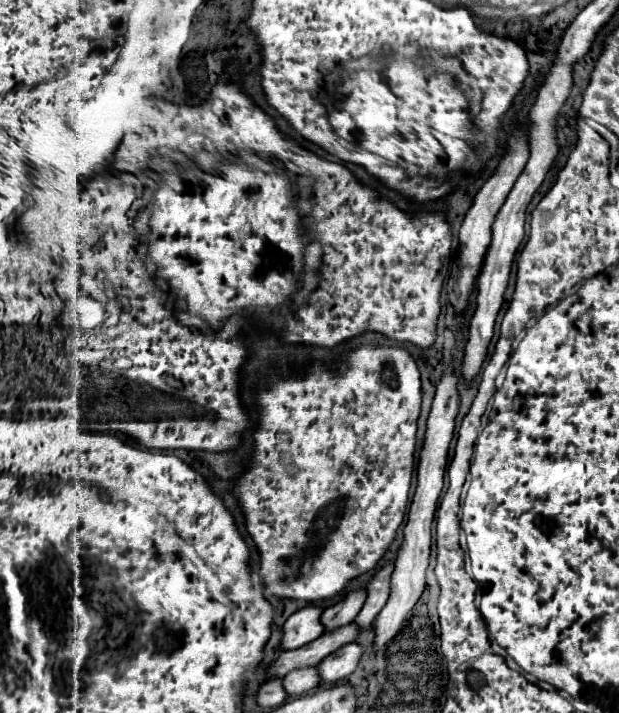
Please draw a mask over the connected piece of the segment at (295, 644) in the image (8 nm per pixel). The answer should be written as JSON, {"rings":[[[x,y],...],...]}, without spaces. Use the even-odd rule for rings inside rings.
{"rings":[[[317,605],[303,607],[295,611],[283,625],[283,649],[299,649],[307,643],[311,643],[315,637],[325,633],[325,627],[321,623],[323,609]]]}

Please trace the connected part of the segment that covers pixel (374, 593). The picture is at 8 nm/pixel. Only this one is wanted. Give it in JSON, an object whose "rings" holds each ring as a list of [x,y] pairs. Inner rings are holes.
{"rings":[[[387,561],[387,563],[373,575],[373,579],[369,581],[367,601],[365,601],[363,609],[359,611],[359,615],[355,617],[355,621],[357,621],[363,629],[371,627],[373,619],[379,615],[379,611],[381,611],[383,605],[387,603],[387,597],[389,597],[389,591],[391,591],[391,571],[395,569],[393,565],[395,565],[395,561]]]}

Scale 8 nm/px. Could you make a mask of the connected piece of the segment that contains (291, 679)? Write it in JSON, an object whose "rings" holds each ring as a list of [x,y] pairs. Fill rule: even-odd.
{"rings":[[[301,667],[301,669],[289,671],[283,677],[283,687],[289,693],[289,697],[299,697],[319,685],[321,685],[321,679],[319,679],[317,667]]]}

